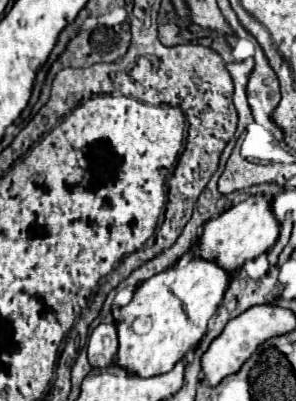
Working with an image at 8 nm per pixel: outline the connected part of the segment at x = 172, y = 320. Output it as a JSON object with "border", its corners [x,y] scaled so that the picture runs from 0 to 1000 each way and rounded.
{"border":[[[642,641],[473,706],[446,751],[412,766],[419,805],[399,810],[405,865],[392,905],[473,940],[568,930],[696,830],[696,810],[730,786],[777,691],[784,681],[730,651]]]}

